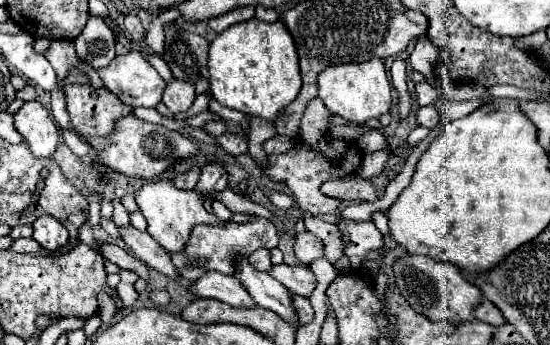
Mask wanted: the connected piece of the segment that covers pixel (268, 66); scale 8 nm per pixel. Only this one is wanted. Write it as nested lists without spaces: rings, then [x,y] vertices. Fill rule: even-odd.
[[[254,17],[218,33],[210,43],[208,71],[210,93],[216,101],[244,115],[268,121],[274,121],[278,113],[296,99],[302,87],[296,45],[280,21],[266,23]]]

